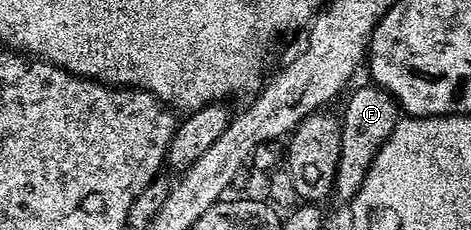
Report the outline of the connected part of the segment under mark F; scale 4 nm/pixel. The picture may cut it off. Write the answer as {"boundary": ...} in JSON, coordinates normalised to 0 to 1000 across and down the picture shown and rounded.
{"boundary":[[[775,357],[766,383],[754,383],[749,378],[737,404],[739,439],[730,452],[730,487],[726,483],[722,526],[726,635],[718,687],[709,835],[715,857],[722,848],[730,878],[743,878],[754,861],[756,830],[769,809],[803,652],[828,600],[837,548],[854,513],[849,457],[805,365]]]}

